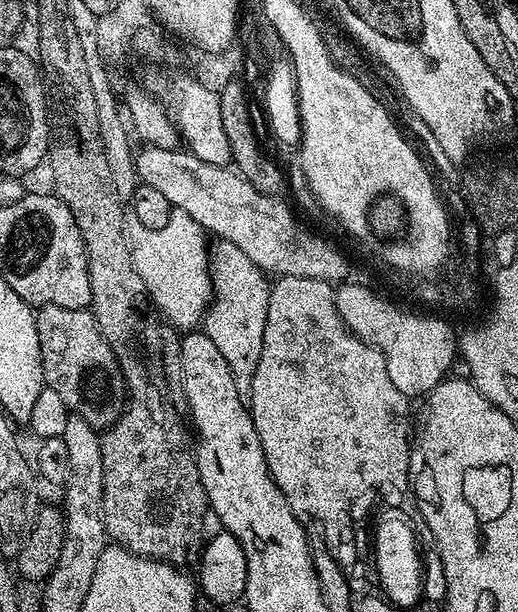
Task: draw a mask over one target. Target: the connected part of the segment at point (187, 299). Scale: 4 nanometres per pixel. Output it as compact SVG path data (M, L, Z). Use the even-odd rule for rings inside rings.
M173 209L163 229L147 229L135 221L130 222L127 238L135 269L152 306L156 310L158 307L160 317L176 329L196 328L204 320L213 298L207 243L205 247L207 233L194 219L187 217L187 213Z

